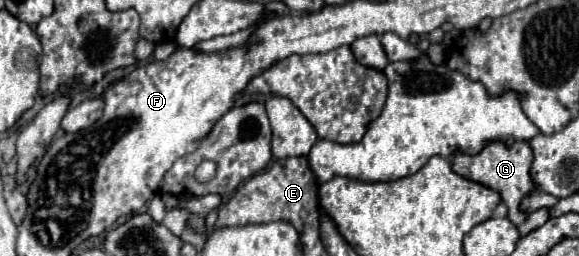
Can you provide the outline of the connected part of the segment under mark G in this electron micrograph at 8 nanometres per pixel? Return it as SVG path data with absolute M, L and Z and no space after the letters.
M493 141L493 143L487 143L485 149L481 149L477 155L467 155L467 153L457 151L453 155L453 171L471 179L471 181L477 181L481 185L487 185L487 187L499 191L503 203L509 207L509 219L515 223L519 235L525 237L529 231L541 227L549 219L549 209L539 209L535 213L521 213L519 211L519 201L535 189L531 175L529 175L531 161L533 161L533 151L527 141L515 141L509 147L505 143Z

